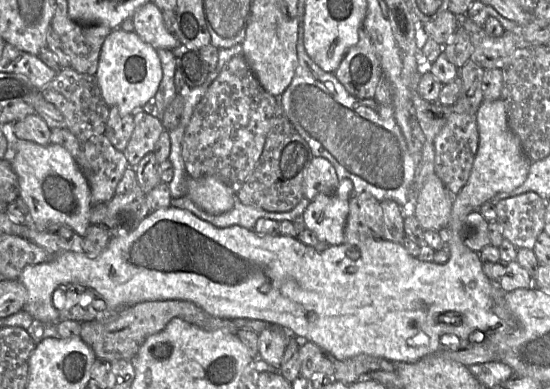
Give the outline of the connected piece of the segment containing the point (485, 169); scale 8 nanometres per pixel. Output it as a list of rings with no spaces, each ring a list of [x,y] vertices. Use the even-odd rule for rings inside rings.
[[[501,99],[492,101],[483,100],[478,108],[476,116],[479,134],[478,151],[466,185],[456,196],[454,196],[452,202],[452,212],[444,230],[445,247],[450,253],[450,258],[444,264],[437,264],[433,261],[420,261],[417,257],[414,258],[410,256],[402,243],[394,243],[383,238],[366,239],[355,245],[343,243],[339,246],[329,246],[323,252],[317,252],[313,247],[303,244],[297,238],[261,235],[256,233],[254,230],[249,230],[237,225],[228,228],[217,228],[209,222],[198,218],[188,210],[170,206],[169,208],[149,213],[149,215],[131,232],[125,235],[112,237],[107,247],[94,259],[90,259],[82,253],[62,251],[53,255],[53,259],[49,262],[24,267],[19,275],[19,281],[24,285],[27,291],[27,301],[23,310],[28,312],[33,319],[56,325],[62,320],[60,319],[59,310],[57,310],[52,303],[53,292],[59,286],[82,286],[92,289],[97,296],[101,297],[105,301],[108,308],[112,311],[119,311],[123,308],[132,307],[141,302],[182,300],[194,303],[214,317],[226,319],[245,318],[265,321],[271,324],[271,326],[280,326],[285,331],[292,332],[293,335],[297,337],[307,339],[309,342],[312,342],[329,352],[338,360],[345,360],[360,354],[366,354],[386,359],[392,363],[413,364],[431,354],[453,352],[454,350],[466,348],[468,339],[469,341],[483,342],[491,333],[497,331],[501,325],[507,324],[492,311],[490,293],[493,282],[485,275],[482,266],[483,262],[480,259],[479,254],[470,250],[462,242],[459,235],[460,227],[462,221],[470,212],[477,211],[480,206],[488,202],[495,195],[511,191],[522,185],[528,176],[531,162],[525,156],[519,139],[508,126],[505,106]]]

